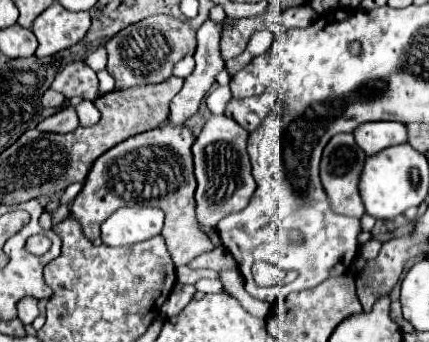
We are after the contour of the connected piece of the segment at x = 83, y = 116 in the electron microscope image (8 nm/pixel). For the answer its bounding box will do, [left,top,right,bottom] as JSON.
[76,101,100,127]

